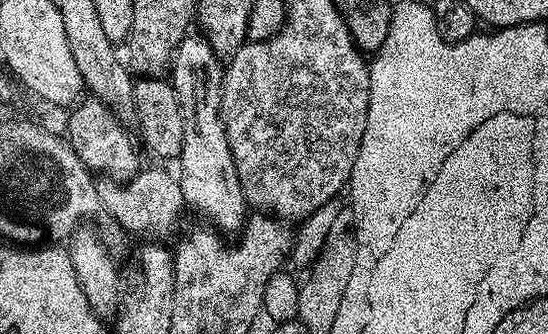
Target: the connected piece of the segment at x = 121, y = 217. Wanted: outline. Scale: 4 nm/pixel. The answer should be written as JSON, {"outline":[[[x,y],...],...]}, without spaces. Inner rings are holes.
{"outline":[[[142,168],[135,178],[125,184],[113,180],[99,181],[98,199],[102,202],[102,210],[121,226],[127,235],[147,234],[146,238],[150,240],[166,240],[164,238],[173,239],[179,233],[178,225],[182,222],[184,203],[180,184],[171,171],[169,174],[166,170]]]}

